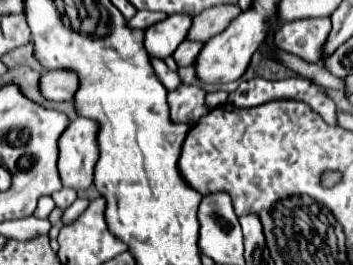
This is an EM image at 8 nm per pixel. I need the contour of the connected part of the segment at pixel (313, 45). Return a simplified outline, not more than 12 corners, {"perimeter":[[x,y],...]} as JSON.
{"perimeter":[[331,19],[283,23],[277,49],[319,63]]}

